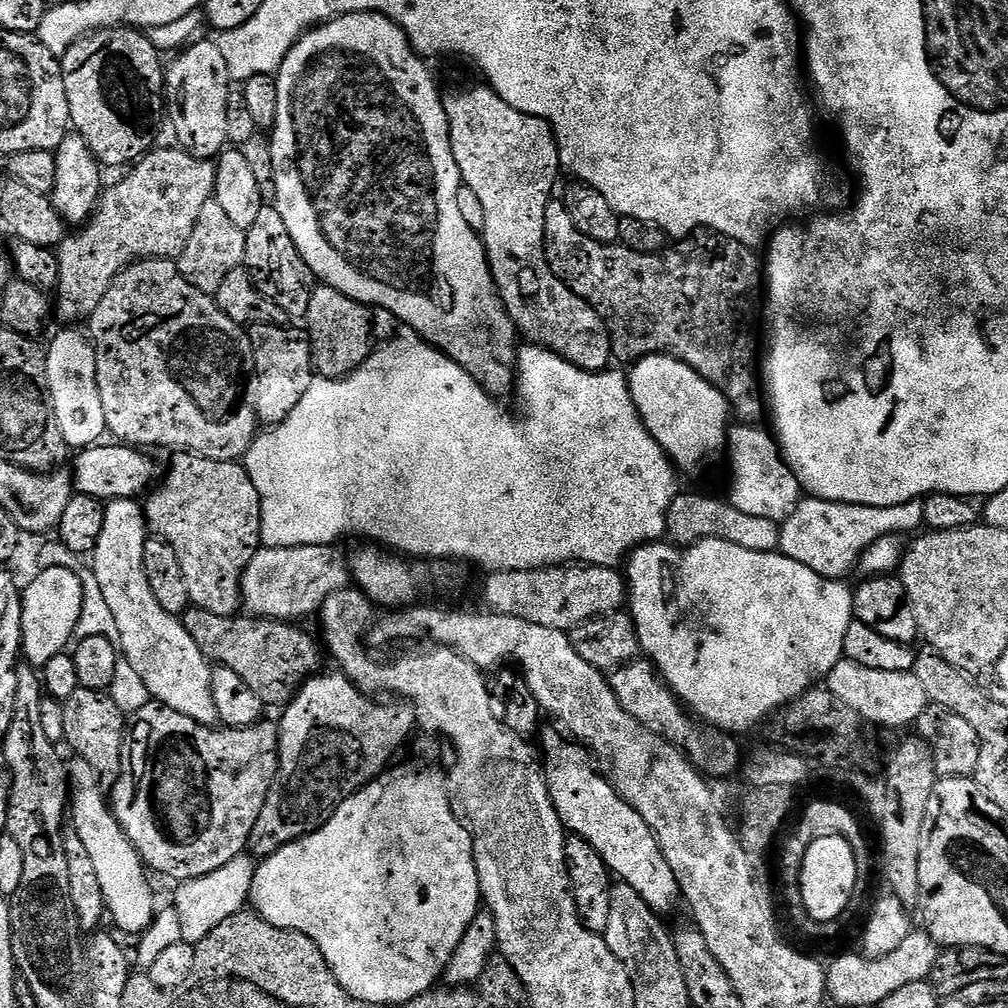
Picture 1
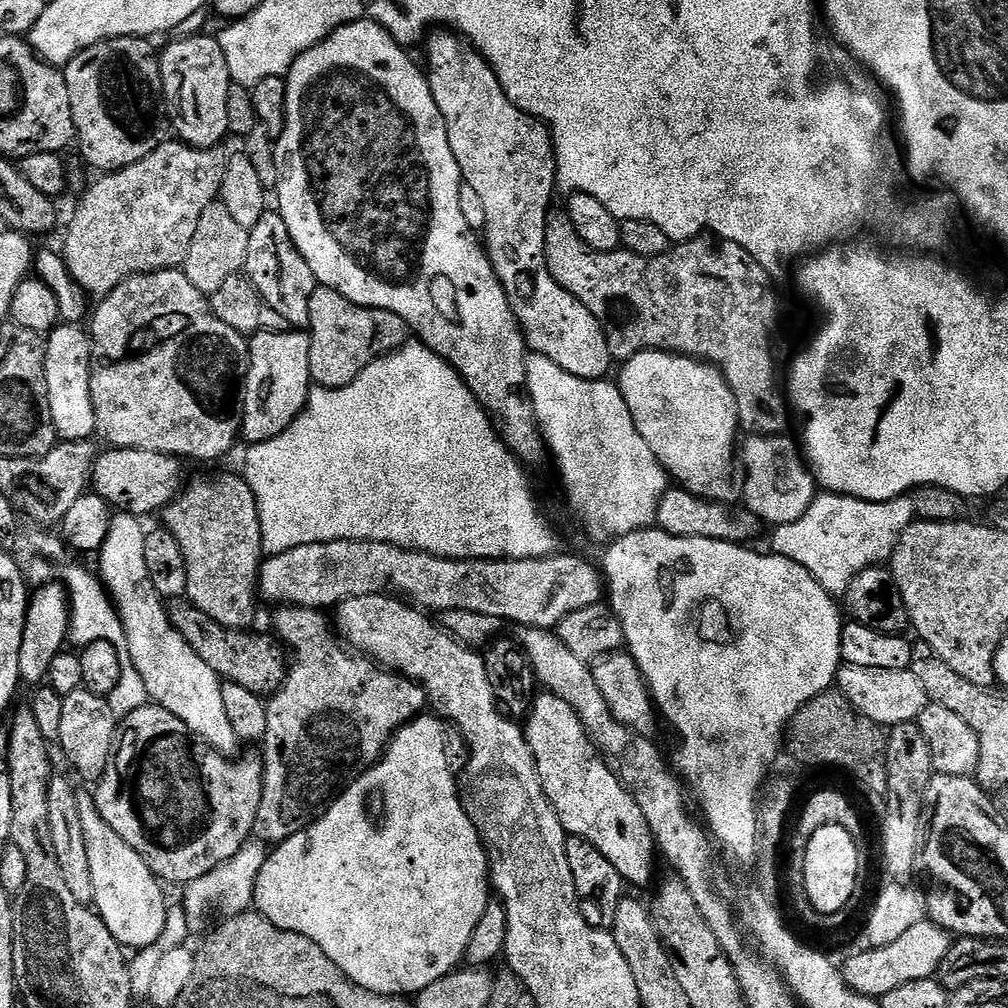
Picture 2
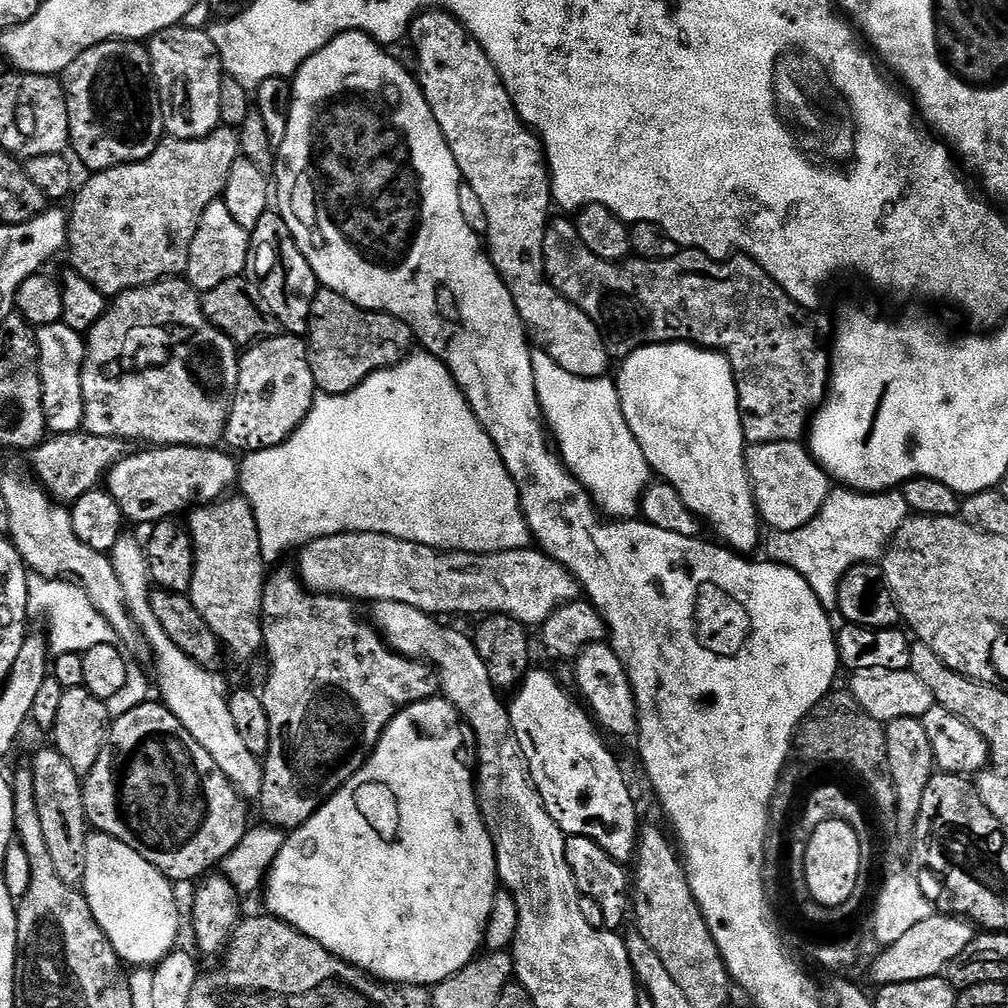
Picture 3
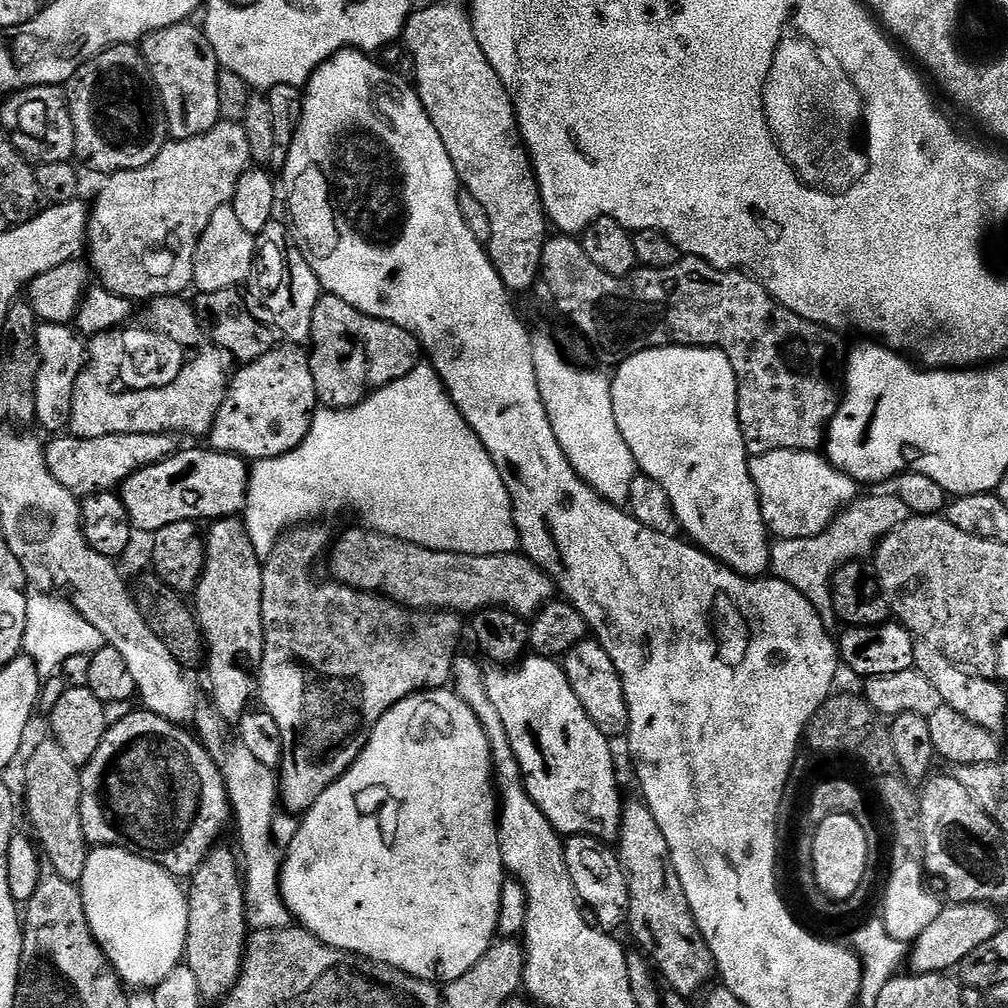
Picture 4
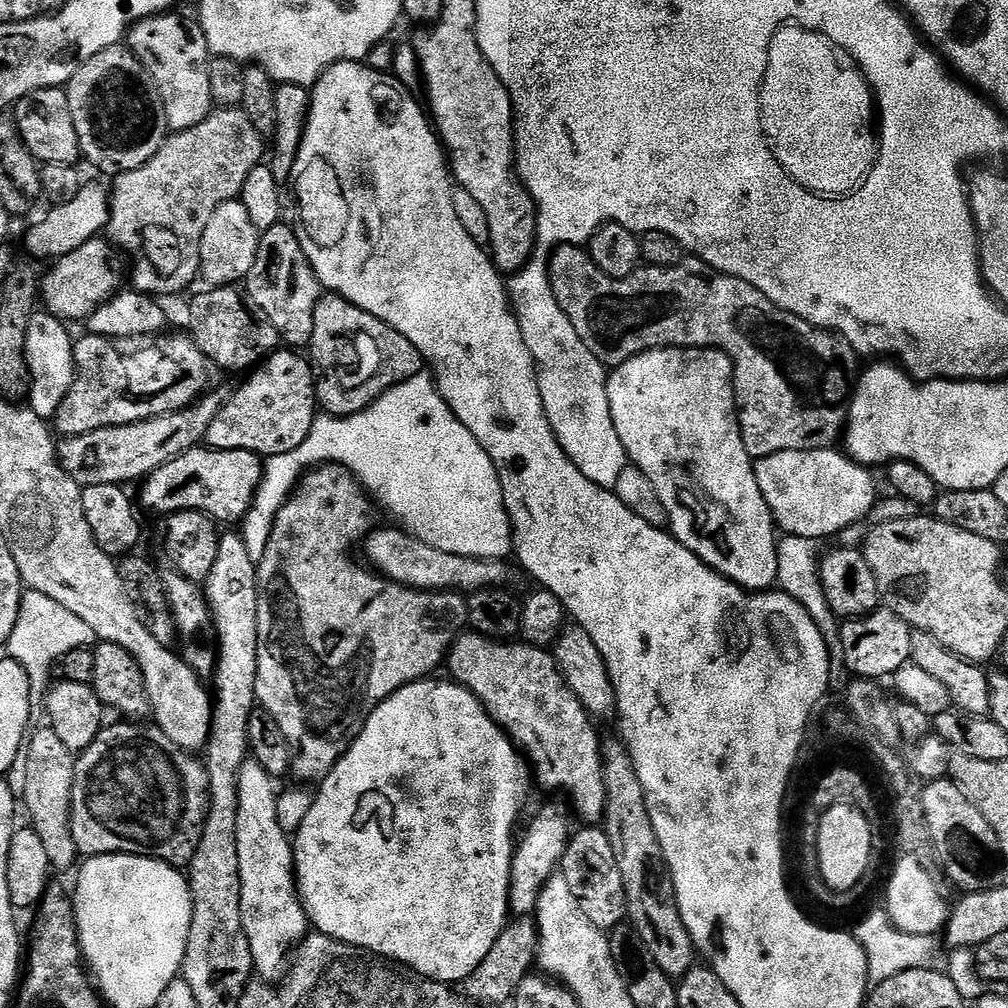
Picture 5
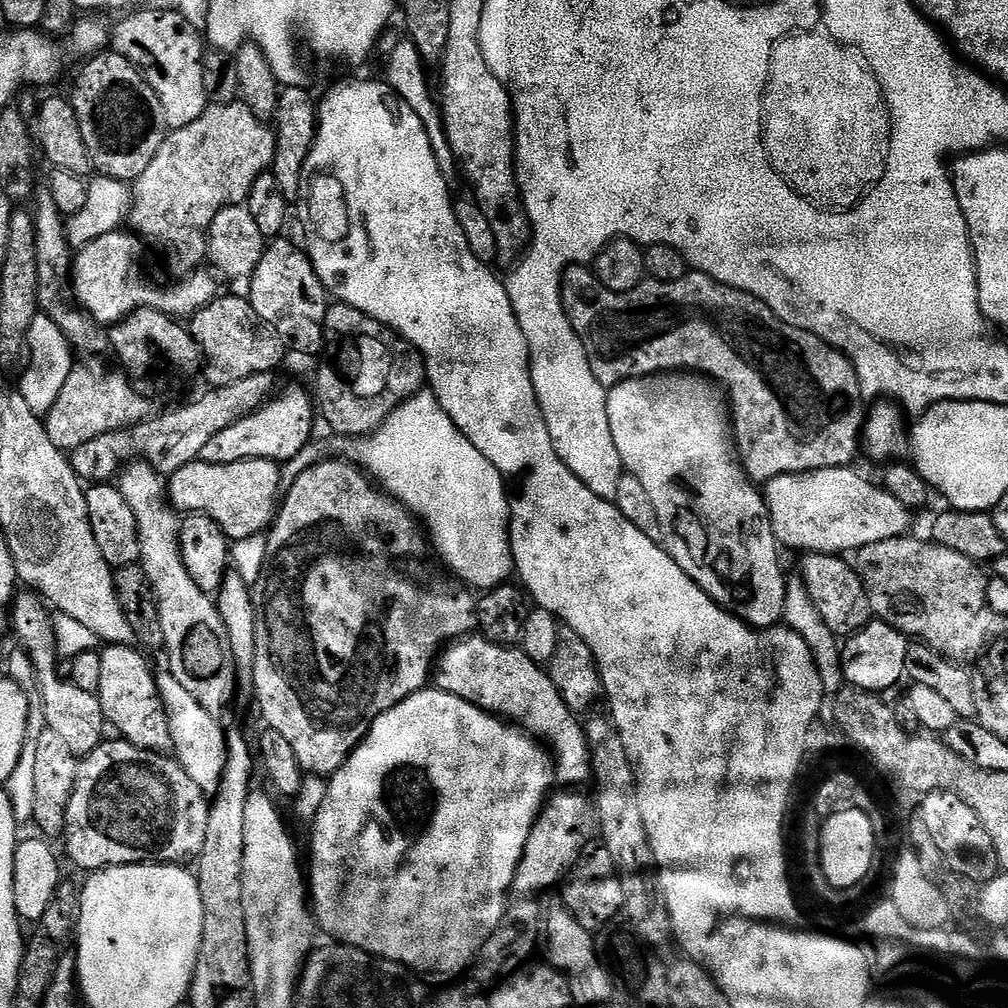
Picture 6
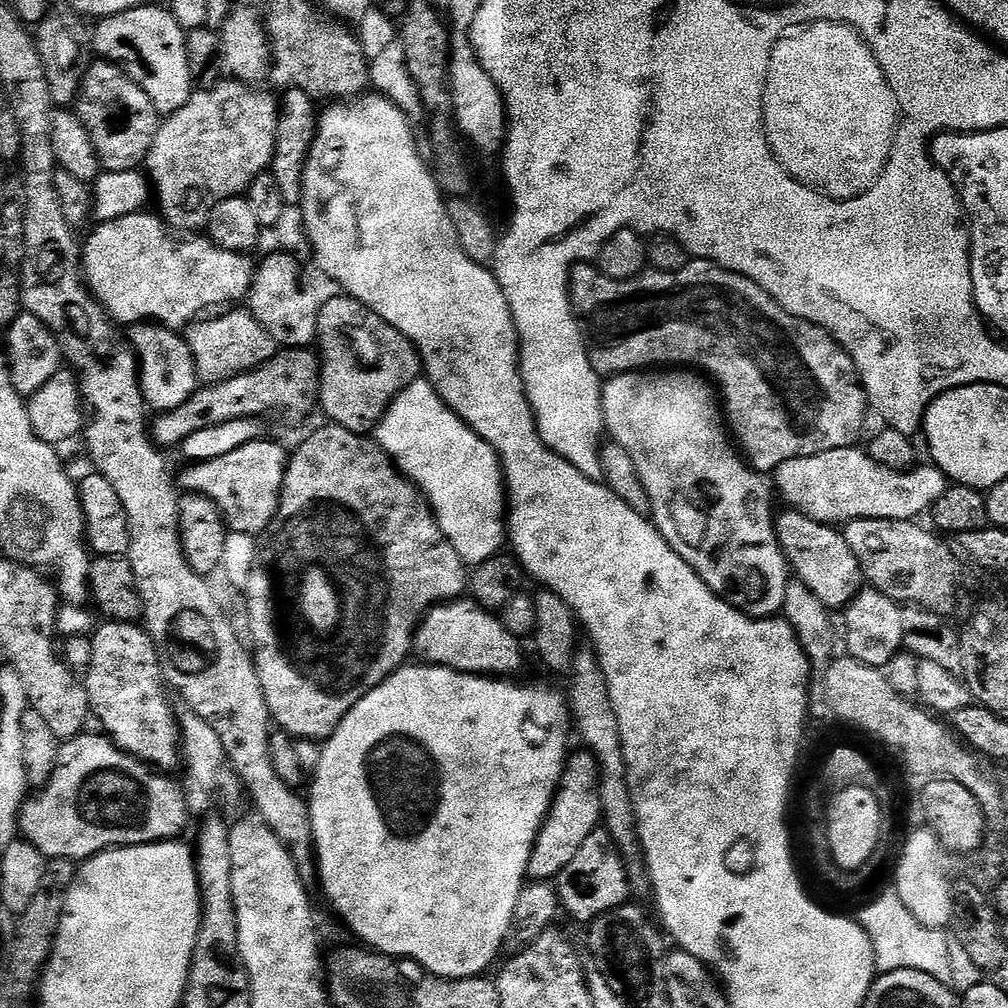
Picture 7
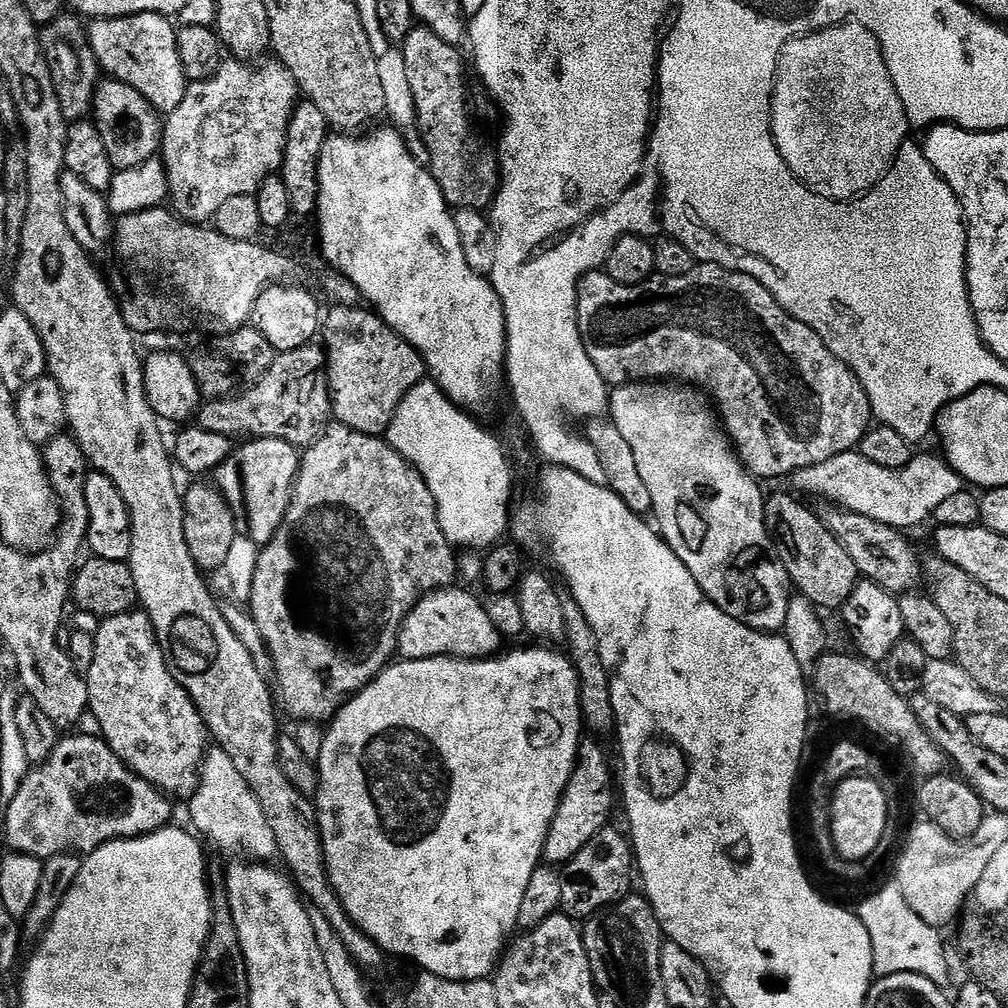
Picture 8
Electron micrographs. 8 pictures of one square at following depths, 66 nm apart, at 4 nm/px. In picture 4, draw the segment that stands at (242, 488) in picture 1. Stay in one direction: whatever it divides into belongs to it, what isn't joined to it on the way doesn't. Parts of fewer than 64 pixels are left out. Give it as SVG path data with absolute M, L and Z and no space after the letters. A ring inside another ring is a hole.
M226 516L211 521L206 532L204 549L204 573L194 593L194 611L200 622L200 631L204 633L206 645L206 669L208 680L212 683L211 707L217 716L225 722L239 721L240 715L248 711L258 692L258 677L264 653L264 631L262 630L262 574L263 563L250 542L250 534L243 519Z

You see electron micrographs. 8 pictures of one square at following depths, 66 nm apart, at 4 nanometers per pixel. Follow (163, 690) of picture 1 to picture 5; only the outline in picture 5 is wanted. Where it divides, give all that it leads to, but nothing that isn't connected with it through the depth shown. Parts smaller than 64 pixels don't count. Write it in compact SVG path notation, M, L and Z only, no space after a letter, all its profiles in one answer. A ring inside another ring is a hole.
M254 759L245 760L238 774L238 870L242 882L242 926L252 951L252 967L255 973L272 982L285 979L286 969L294 949L310 932L310 921L304 912L304 903L296 887L294 871L294 844L289 833L278 826L277 777L266 774Z

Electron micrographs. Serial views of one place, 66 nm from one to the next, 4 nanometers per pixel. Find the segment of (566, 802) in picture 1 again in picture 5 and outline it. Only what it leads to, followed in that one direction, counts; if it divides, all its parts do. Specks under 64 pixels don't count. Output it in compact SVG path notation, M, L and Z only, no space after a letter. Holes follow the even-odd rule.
M468 630L457 635L452 651L446 657L447 668L452 675L449 677L455 683L470 689L481 705L487 708L489 716L512 737L513 744L517 745L526 757L535 783L549 788L552 792L565 792L571 811L575 815L577 812L584 819L585 825L599 825L606 810L602 736L596 733L593 717L583 708L574 690L564 681L563 674L556 665L555 655L532 644L490 640L478 632Z

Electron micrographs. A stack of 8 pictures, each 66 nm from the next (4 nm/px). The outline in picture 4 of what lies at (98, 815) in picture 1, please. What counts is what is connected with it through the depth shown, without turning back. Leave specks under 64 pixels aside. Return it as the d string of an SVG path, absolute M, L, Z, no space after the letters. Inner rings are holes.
M96 846L89 851L86 870L78 885L90 930L108 956L112 969L132 990L152 990L174 969L181 967L188 933L188 897L181 881L165 868L115 846Z

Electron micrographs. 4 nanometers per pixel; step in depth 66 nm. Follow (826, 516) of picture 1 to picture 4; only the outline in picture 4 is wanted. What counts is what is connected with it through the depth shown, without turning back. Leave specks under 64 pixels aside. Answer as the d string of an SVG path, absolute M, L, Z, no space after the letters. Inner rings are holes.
M888 492L882 496L859 497L846 509L837 513L831 526L820 535L802 539L777 539L771 543L771 573L799 590L818 609L823 624L829 631L838 626L836 612L832 608L831 580L837 568L852 560L869 557L884 536L911 516L905 503Z

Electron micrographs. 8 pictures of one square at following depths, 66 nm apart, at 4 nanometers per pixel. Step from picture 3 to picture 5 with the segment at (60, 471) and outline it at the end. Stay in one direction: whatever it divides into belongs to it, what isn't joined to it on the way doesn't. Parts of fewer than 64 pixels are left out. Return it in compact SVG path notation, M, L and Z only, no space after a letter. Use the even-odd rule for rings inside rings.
M212 390L192 407L183 408L181 412L162 414L126 426L94 430L85 436L61 439L58 455L62 470L66 470L66 474L70 474L70 478L74 478L81 489L103 484L129 486L135 480L143 481L154 470L166 466L166 462L197 447L203 441L206 430L210 430L210 422L214 422L224 402L225 397Z

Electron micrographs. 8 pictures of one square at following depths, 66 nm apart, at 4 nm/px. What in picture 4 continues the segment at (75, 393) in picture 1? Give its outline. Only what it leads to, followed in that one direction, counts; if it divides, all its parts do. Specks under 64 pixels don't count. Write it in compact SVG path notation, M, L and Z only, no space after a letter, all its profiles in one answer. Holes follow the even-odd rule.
M41 323L36 330L36 354L40 369L36 372L35 423L52 432L48 434L60 434L70 422L74 386L86 366L86 344L69 325Z

